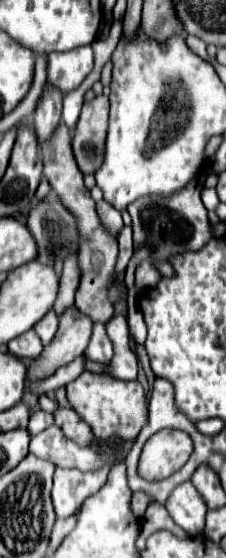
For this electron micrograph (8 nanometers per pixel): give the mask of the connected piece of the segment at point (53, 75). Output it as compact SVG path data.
M91 45L73 48L73 52L53 52L49 54L47 80L63 92L69 92L85 80L93 67L94 53Z

